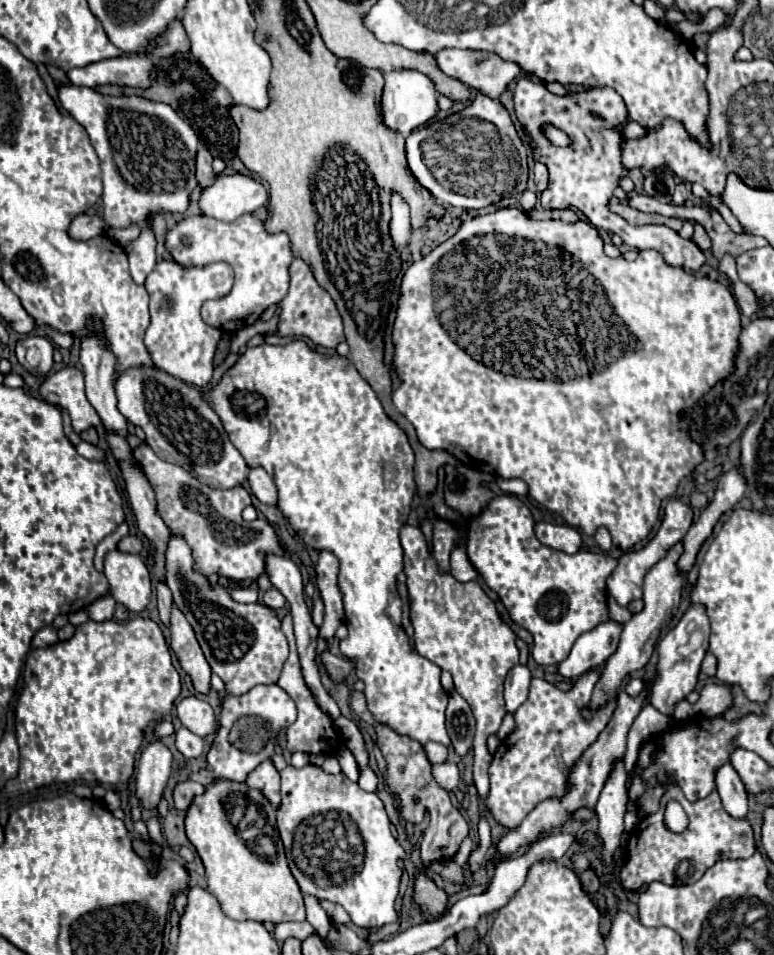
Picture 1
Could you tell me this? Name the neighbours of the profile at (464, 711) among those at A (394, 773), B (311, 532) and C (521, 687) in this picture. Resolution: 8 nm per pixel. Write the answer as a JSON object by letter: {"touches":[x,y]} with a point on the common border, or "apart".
{"A":"apart","B":{"touches":[445,718]},"C":"apart"}

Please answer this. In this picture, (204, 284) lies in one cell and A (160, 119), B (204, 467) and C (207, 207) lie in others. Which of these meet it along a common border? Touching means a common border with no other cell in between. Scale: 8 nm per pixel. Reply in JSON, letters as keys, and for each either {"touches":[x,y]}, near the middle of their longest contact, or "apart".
{"A":{"touches":[149,272]},"B":{"touches":[175,376]},"C":"apart"}

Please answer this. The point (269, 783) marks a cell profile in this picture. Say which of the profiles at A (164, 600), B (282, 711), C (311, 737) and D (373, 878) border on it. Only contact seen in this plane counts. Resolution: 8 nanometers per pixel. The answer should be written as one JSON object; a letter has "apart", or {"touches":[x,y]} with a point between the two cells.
{"A":"apart","B":{"touches":[255,768]},"C":"apart","D":{"touches":[279,790]}}

